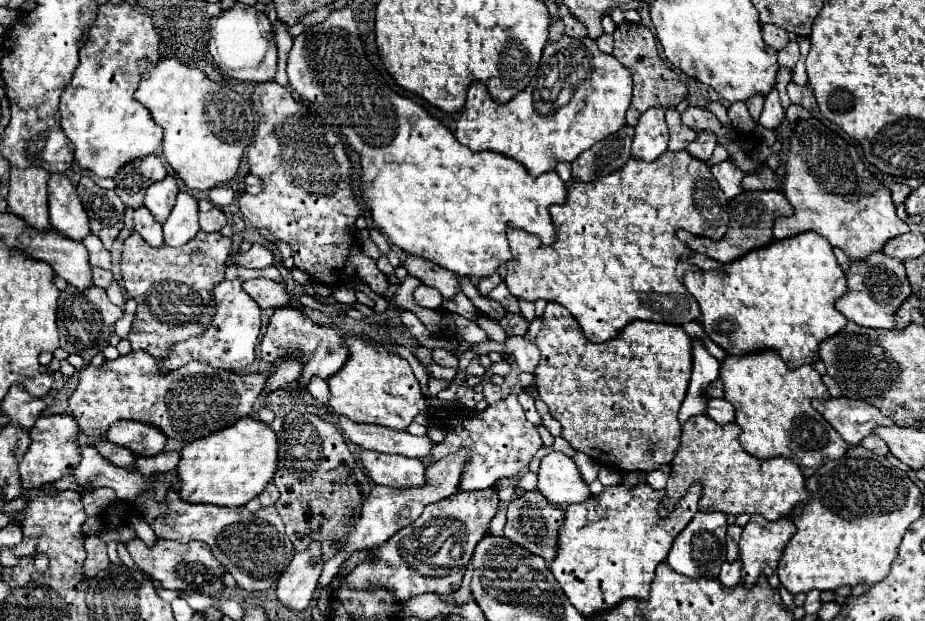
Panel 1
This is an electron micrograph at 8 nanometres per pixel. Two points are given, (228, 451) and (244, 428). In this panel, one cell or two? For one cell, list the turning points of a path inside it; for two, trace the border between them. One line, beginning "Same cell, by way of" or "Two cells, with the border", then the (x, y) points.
Same cell, by way of (246, 443)

